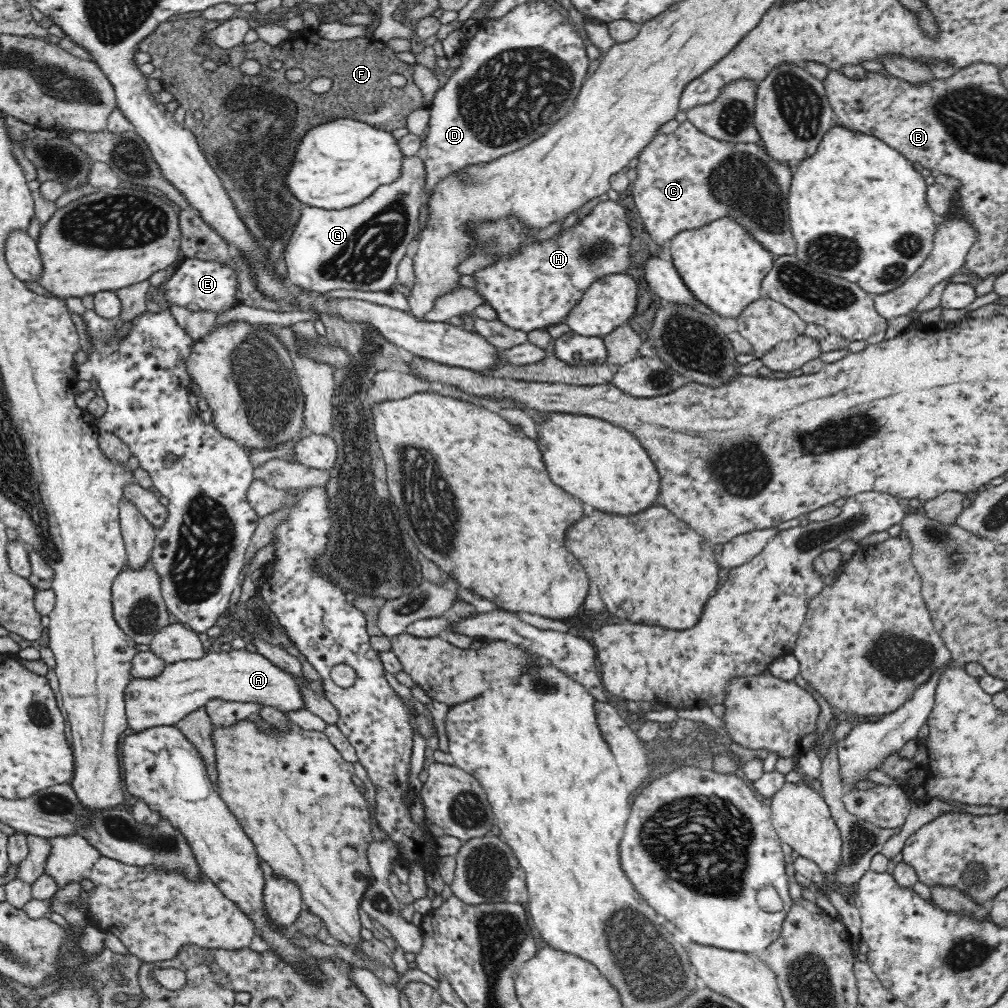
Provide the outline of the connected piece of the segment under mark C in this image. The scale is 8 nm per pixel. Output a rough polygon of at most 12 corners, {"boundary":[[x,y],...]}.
{"boundary":[[687,120],[637,157],[654,242],[732,216],[797,251],[793,167]]}

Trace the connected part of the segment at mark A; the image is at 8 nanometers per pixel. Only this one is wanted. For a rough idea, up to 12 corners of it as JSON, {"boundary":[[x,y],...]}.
{"boundary":[[205,653],[131,676],[127,726],[172,726],[214,699],[305,709],[260,653]]}

